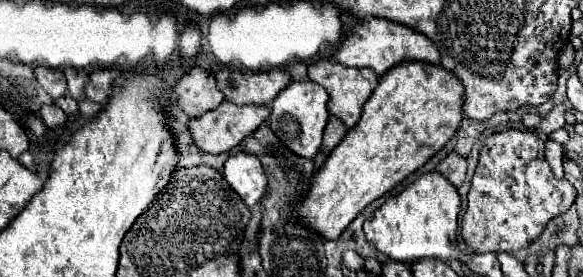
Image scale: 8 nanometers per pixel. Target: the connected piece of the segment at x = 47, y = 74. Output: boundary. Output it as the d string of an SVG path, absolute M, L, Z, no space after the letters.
M36 67L36 79L38 83L44 87L44 91L48 95L52 95L54 99L60 99L66 93L66 77L62 69L48 69L48 67Z

